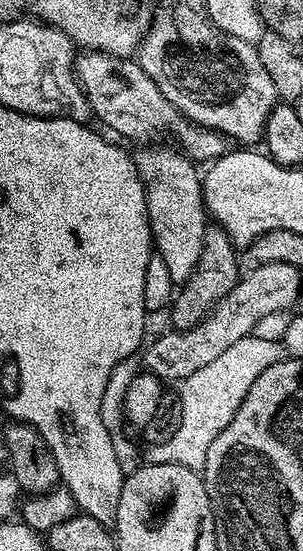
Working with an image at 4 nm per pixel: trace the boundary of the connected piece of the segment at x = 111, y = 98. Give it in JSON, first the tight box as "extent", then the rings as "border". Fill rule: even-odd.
{"extent":[74,50,229,164],"border":[[[84,50],[75,55],[74,65],[89,111],[114,133],[132,142],[140,142],[136,144],[160,144],[163,138],[173,138],[175,149],[197,164],[211,164],[228,153],[229,139],[217,130],[191,122],[181,110],[174,108],[174,104],[162,96],[158,84],[146,76],[139,61],[102,51]]]}

